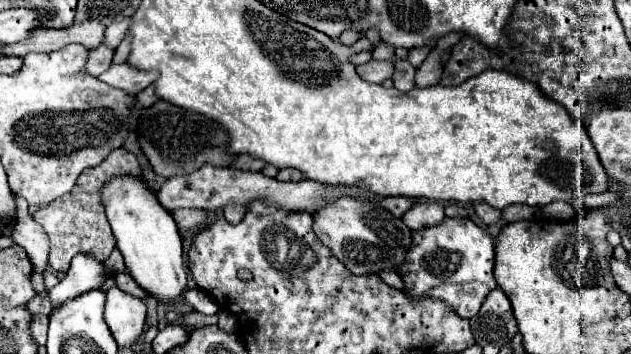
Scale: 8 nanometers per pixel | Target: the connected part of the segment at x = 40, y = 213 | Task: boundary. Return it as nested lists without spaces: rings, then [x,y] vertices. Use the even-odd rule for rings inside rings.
[[[121,147],[121,149],[115,149],[101,165],[85,169],[69,193],[65,193],[63,197],[57,197],[49,205],[43,205],[33,213],[33,219],[49,235],[49,245],[51,245],[49,269],[53,273],[67,273],[71,259],[79,253],[91,255],[97,261],[105,261],[111,255],[111,251],[115,249],[115,239],[105,217],[105,207],[101,205],[101,189],[103,185],[109,183],[109,179],[123,177],[123,175],[143,179],[141,167],[135,155]]]

